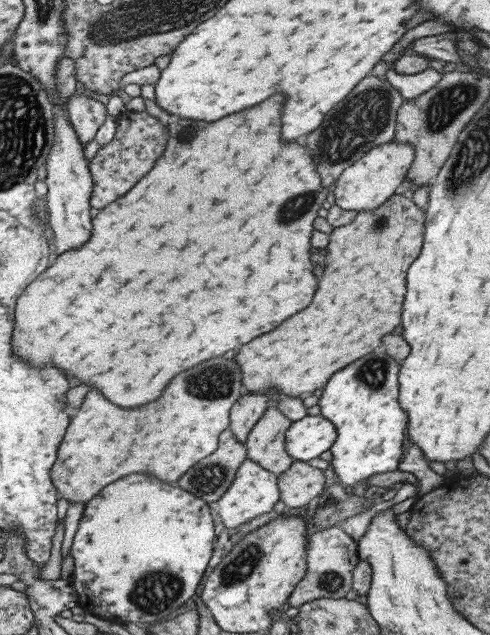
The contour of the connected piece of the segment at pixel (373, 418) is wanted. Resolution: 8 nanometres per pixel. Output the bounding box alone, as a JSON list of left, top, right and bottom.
[319,350,408,490]

